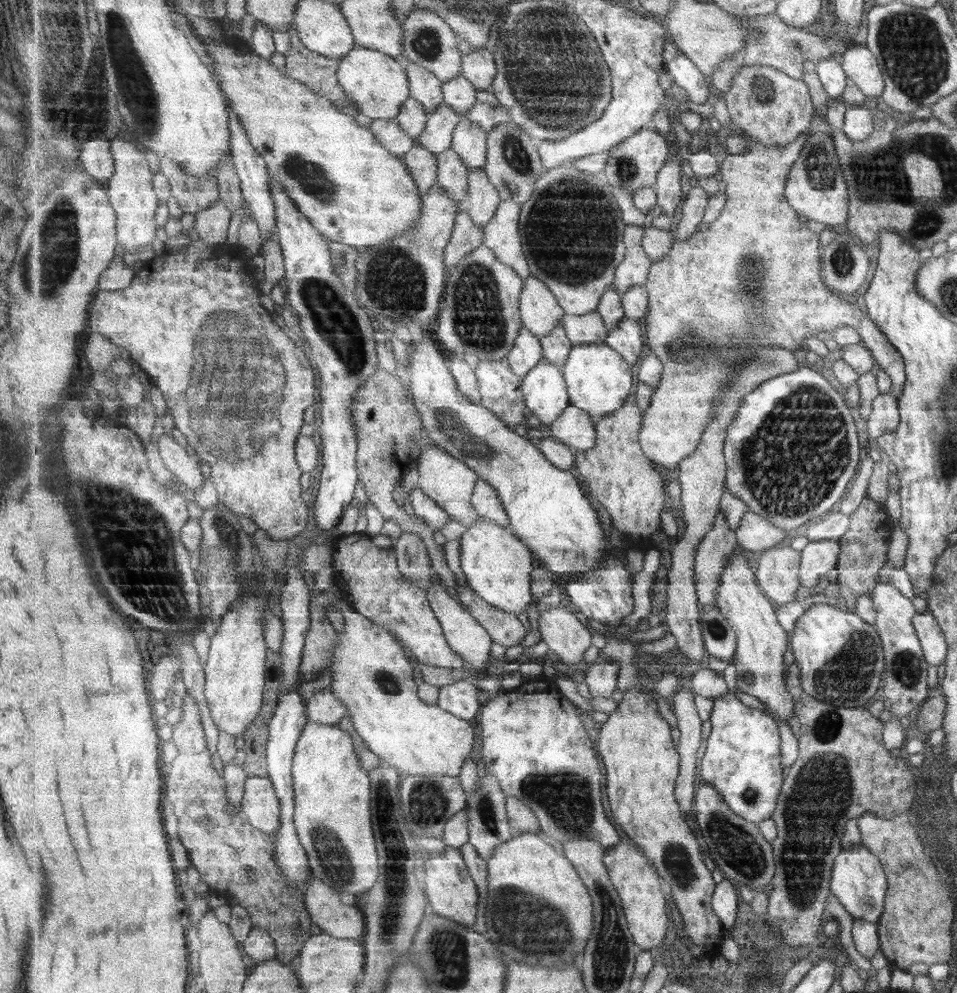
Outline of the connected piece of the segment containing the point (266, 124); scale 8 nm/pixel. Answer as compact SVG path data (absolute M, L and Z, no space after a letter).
M197 37L213 57L213 69L228 98L228 106L241 119L251 144L264 156L271 178L284 186L302 214L329 241L363 250L379 244L389 245L400 234L416 228L423 208L419 187L405 162L390 153L371 129L359 126L353 116L339 111L325 95L317 94L305 83L277 69L249 44L232 48L231 44L215 43L209 37Z

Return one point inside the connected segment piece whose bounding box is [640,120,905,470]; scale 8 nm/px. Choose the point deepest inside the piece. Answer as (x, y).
(756, 274)

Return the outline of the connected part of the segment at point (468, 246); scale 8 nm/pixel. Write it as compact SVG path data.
M461 210L456 218L456 225L450 243L445 249L446 266L451 268L465 257L469 256L473 250L484 244L484 228L477 226L467 210Z

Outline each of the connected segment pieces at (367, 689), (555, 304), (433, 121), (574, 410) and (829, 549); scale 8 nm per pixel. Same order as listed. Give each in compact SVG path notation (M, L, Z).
M341 600L339 608L347 618L347 628L339 633L334 661L332 666L329 666L333 677L329 688L348 706L353 724L367 746L385 763L398 769L403 776L460 776L464 761L471 756L475 746L475 733L478 728L473 721L459 718L439 705L426 703L418 695L418 686L413 680L413 664L409 662L394 636L360 611L356 611L349 600Z
M533 276L524 280L520 311L525 328L537 338L549 335L562 324L562 318L566 315L556 294L540 278Z
M443 103L429 114L427 126L416 142L433 154L444 153L452 148L454 132L461 120L452 107Z
M572 404L550 425L552 436L575 452L590 452L596 446L596 420Z
M835 540L810 542L802 550L801 585L808 590L817 589L819 579L836 566L840 545Z

